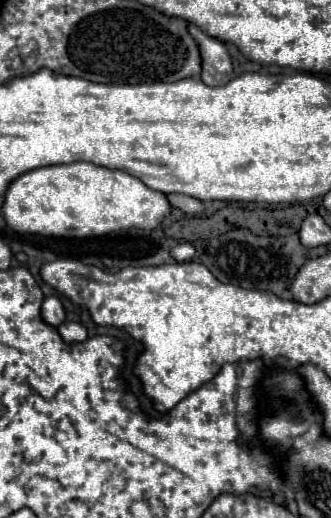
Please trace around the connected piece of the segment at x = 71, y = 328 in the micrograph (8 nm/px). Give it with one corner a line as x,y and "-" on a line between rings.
64,322
62,328
58,328
60,336
64,342
72,344
72,342
84,342
86,340
86,328
80,322

